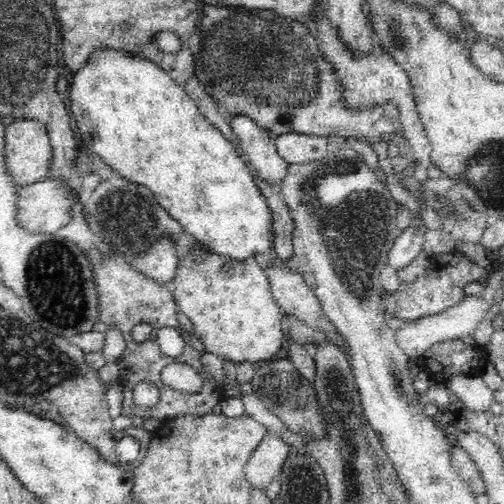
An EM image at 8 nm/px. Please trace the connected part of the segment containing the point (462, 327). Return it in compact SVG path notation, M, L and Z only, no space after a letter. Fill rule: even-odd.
M486 279L480 284L484 287L484 292L481 296L469 296L465 301L441 314L416 319L395 330L395 341L401 350L406 353L406 356L409 356L409 358L420 358L433 344L451 341L452 339L472 334L480 322L485 319L493 303L493 292L488 285L489 280Z

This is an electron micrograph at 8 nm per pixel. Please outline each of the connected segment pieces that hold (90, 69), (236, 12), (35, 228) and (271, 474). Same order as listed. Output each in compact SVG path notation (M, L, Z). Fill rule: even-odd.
M102 49L69 78L70 112L82 149L100 156L116 174L150 189L160 206L185 227L206 253L244 263L273 249L273 210L254 182L256 175L250 174L238 145L204 118L192 97L167 71L144 58Z
M202 3L201 5L201 17L198 21L197 32L201 36L202 45L200 50L194 50L194 76L201 82L201 85L206 92L214 99L214 104L218 107L218 110L222 110L222 114L230 121L236 117L248 117L251 118L258 126L263 129L270 130L274 134L281 135L286 132L316 135L316 136L342 136L342 138L356 138L360 142L370 142L370 144L376 144L376 142L390 142L394 138L394 134L398 132L400 128L400 116L398 116L399 108L397 103L392 100L379 104L371 104L370 107L356 107L352 108L348 106L344 97L344 86L338 81L338 75L330 63L326 62L322 58L322 53L317 49L317 40L312 28L308 25L298 24L288 21L287 18L276 14L270 10L246 10L242 6L221 7L220 5L208 5Z
M47 177L40 182L26 186L17 185L18 198L17 218L27 231L55 234L62 226L66 226L73 216L73 208L78 204L77 191L73 190L64 180Z
M266 433L245 466L250 488L266 489L282 470L282 464L286 462L292 447L280 436Z

